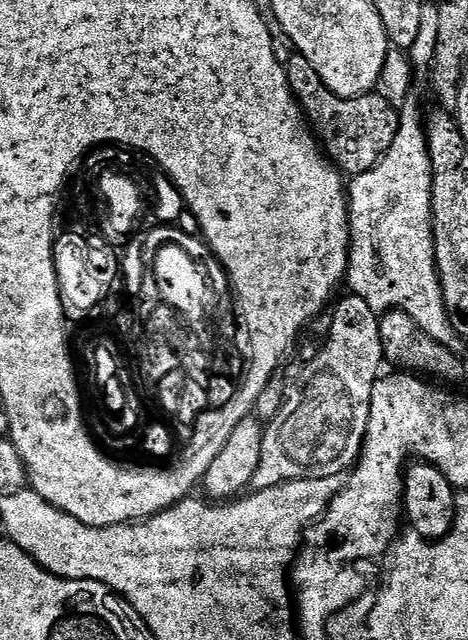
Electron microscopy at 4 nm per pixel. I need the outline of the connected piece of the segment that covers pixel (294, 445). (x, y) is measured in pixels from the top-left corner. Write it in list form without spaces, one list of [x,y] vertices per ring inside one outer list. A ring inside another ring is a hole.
[[[347,294],[337,304],[331,316],[331,333],[327,336],[327,345],[295,377],[287,380],[283,405],[273,419],[266,421],[261,442],[261,466],[257,466],[257,474],[251,480],[252,489],[272,488],[294,480],[342,477],[358,461],[363,451],[373,386],[381,376],[379,367],[385,364],[379,316],[369,306],[369,302],[365,302],[365,298],[354,294]]]

